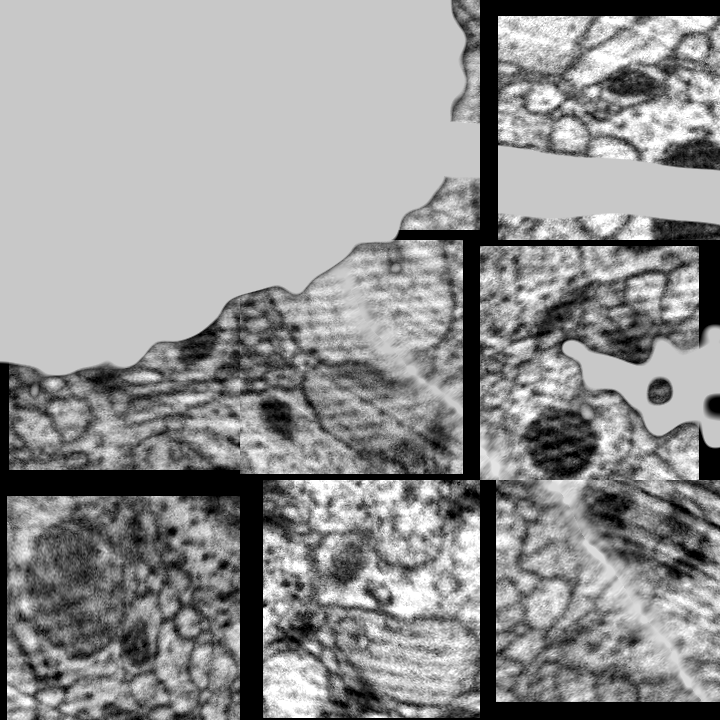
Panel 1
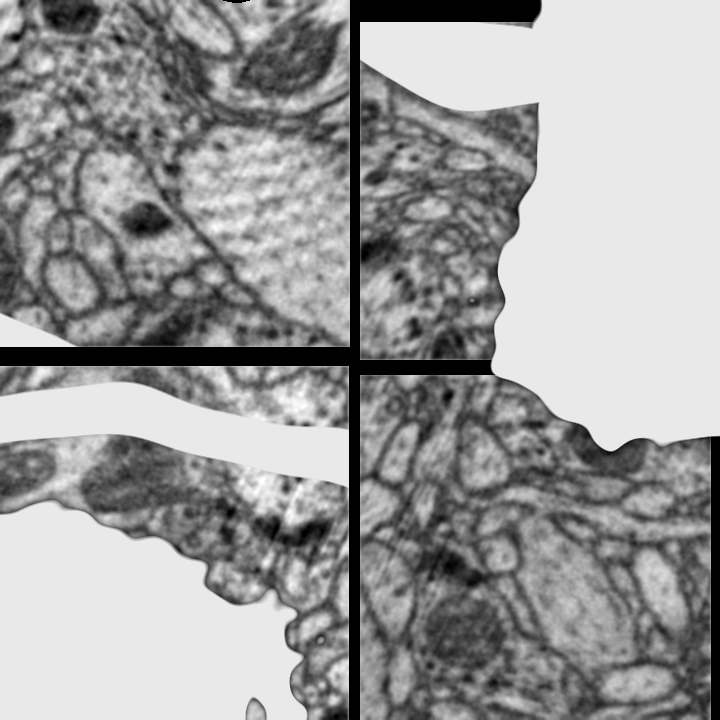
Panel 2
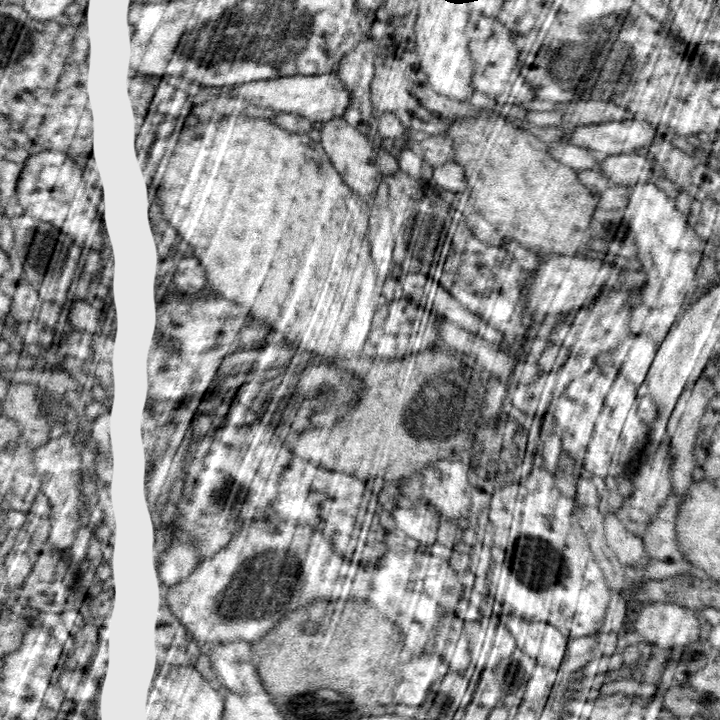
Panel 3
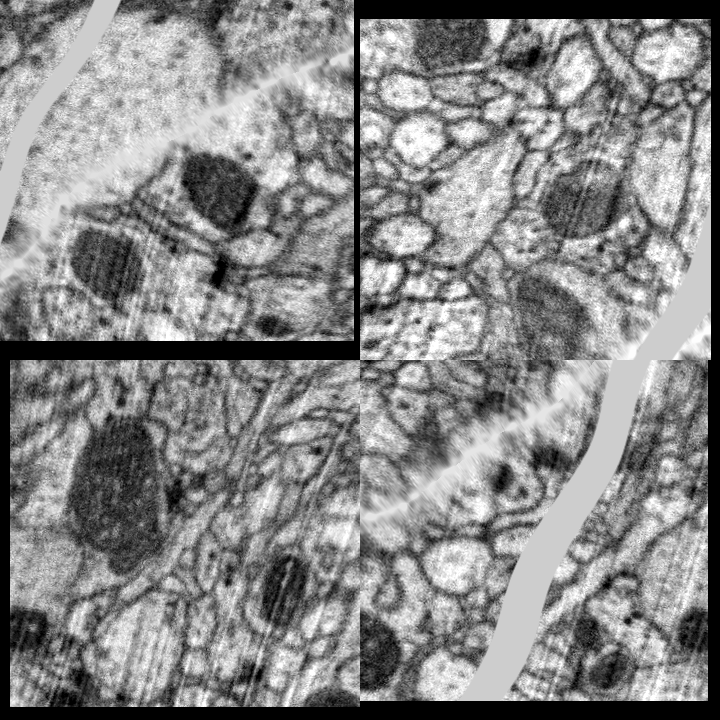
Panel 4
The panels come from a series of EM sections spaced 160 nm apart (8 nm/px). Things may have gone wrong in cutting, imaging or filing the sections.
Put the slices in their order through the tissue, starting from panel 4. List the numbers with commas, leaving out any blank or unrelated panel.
4, 2, 3, 1

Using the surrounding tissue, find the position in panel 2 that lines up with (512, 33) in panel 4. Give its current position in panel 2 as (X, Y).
(550, 441)

